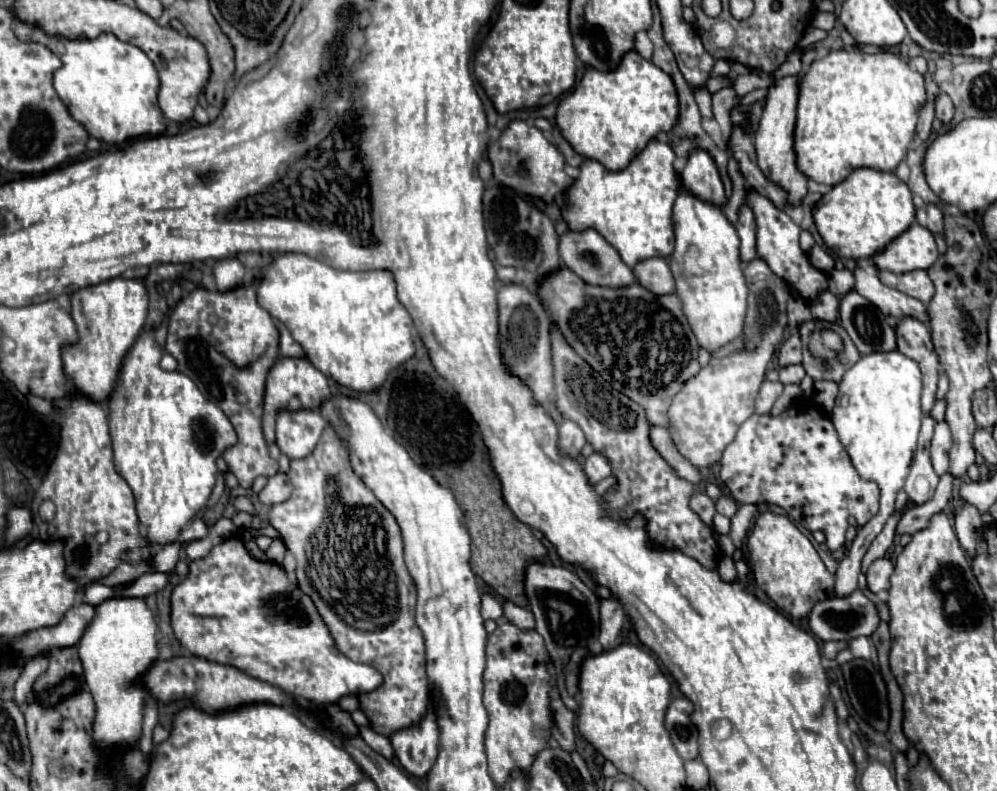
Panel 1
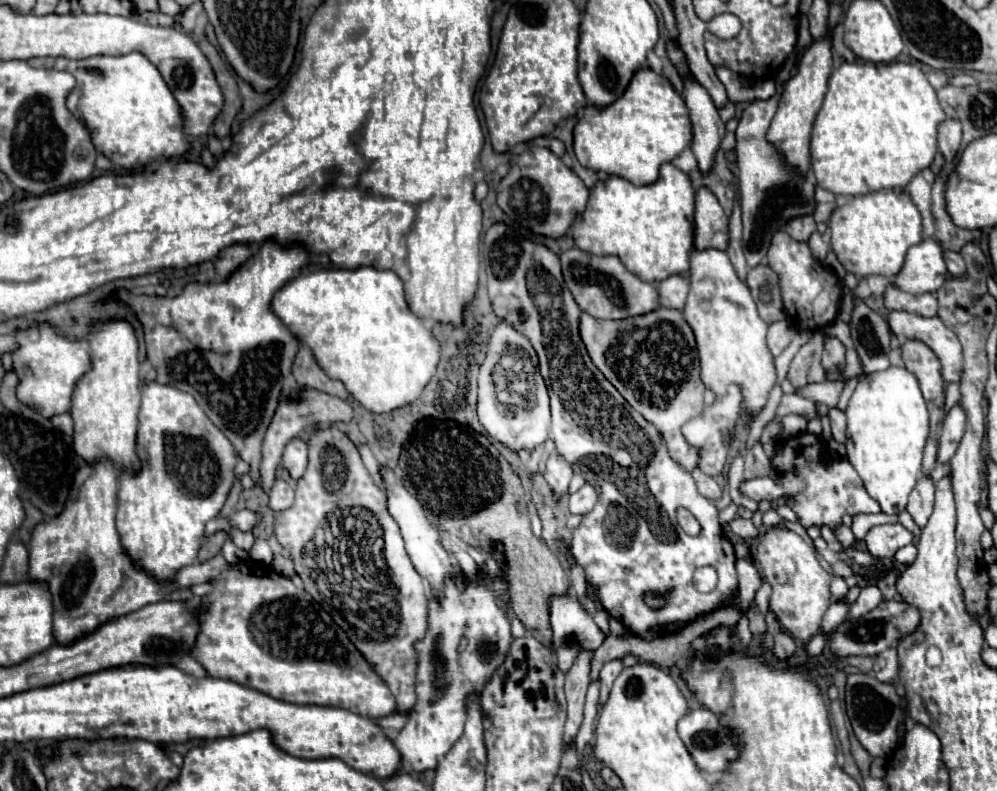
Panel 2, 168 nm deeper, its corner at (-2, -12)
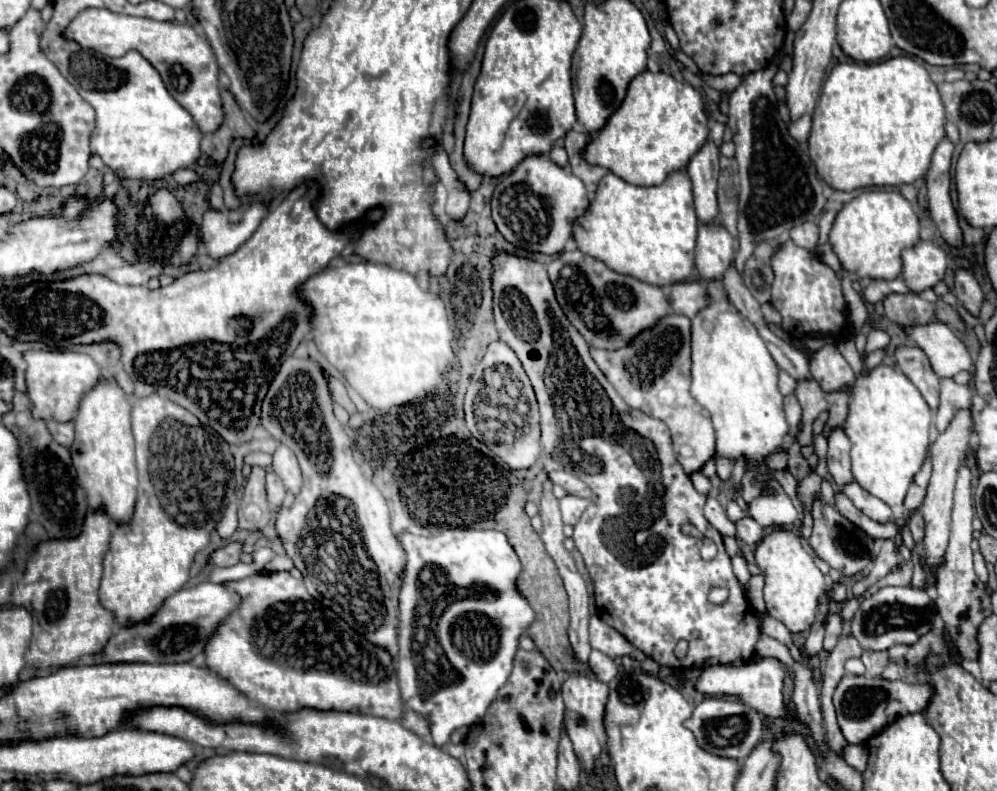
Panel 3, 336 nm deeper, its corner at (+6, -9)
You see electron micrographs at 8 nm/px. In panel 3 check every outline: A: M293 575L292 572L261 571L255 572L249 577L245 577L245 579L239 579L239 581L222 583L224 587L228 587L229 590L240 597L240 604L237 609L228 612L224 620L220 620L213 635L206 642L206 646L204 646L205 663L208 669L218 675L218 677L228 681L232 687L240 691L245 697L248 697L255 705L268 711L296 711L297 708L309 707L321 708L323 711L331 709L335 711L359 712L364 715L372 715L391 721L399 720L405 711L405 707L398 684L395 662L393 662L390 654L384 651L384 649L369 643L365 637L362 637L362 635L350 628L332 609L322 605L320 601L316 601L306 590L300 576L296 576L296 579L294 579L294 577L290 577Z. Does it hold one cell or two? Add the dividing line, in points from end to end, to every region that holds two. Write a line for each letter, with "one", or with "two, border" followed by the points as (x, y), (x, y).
A: one

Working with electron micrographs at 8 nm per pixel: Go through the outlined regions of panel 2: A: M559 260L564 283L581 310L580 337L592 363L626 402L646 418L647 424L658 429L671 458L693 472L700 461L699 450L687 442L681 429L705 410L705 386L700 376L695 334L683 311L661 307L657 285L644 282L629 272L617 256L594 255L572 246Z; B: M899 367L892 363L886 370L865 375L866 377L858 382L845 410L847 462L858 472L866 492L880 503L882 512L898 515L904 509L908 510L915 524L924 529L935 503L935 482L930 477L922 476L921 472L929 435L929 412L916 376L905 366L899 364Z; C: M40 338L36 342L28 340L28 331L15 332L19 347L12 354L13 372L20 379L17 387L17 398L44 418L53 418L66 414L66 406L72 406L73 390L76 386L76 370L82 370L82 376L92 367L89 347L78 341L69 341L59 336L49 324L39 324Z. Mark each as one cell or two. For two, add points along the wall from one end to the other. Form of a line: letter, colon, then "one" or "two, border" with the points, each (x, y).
A: two, border (660, 307), (648, 313), (620, 319), (594, 318), (583, 311), (581, 312)
B: two, border (921, 475), (908, 494), (905, 509)
C: one

